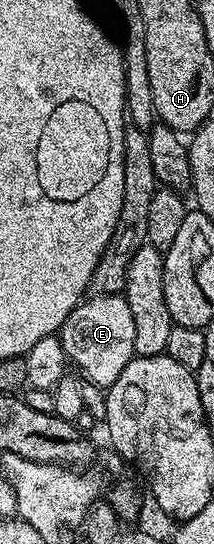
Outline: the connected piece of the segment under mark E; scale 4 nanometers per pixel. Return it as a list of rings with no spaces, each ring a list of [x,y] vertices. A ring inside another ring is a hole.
[[[123,294],[85,298],[70,313],[70,317],[66,317],[58,334],[69,364],[93,387],[112,387],[114,381],[122,377],[122,369],[126,369],[126,365],[130,365],[136,355],[134,317],[130,314],[130,305]]]

